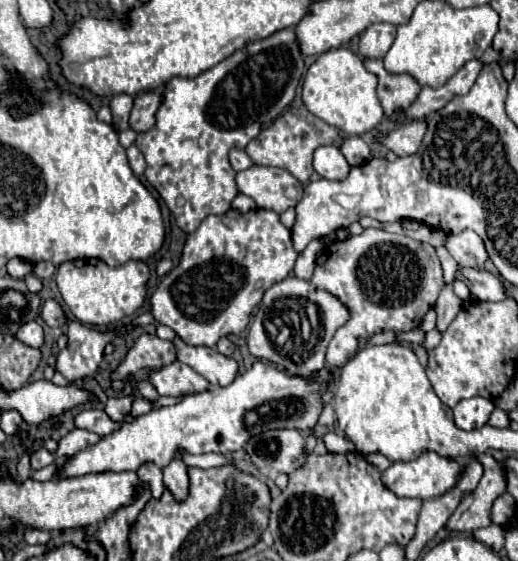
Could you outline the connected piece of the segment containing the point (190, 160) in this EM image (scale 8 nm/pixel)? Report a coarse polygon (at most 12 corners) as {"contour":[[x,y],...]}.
{"contour":[[293,29],[165,83],[135,145],[185,233],[293,101]]}

